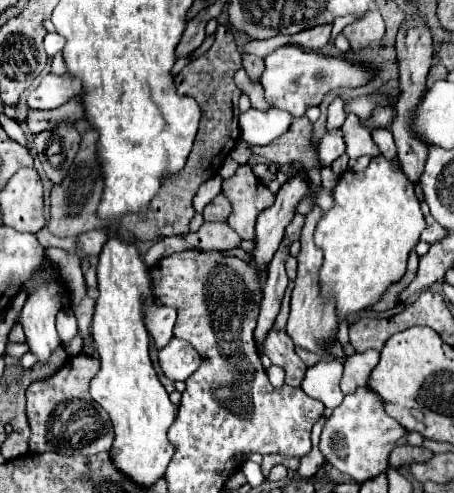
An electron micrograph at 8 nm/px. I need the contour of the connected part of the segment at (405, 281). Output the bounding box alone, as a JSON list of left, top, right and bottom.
[371,250,419,312]

